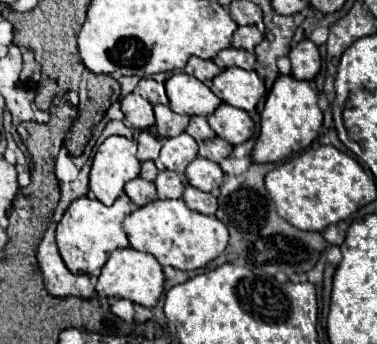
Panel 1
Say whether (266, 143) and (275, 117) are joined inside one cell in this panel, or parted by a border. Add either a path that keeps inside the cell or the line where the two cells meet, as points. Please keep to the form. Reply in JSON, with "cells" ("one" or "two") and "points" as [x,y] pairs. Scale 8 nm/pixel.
{"cells":"one","points":[[270,130]]}

